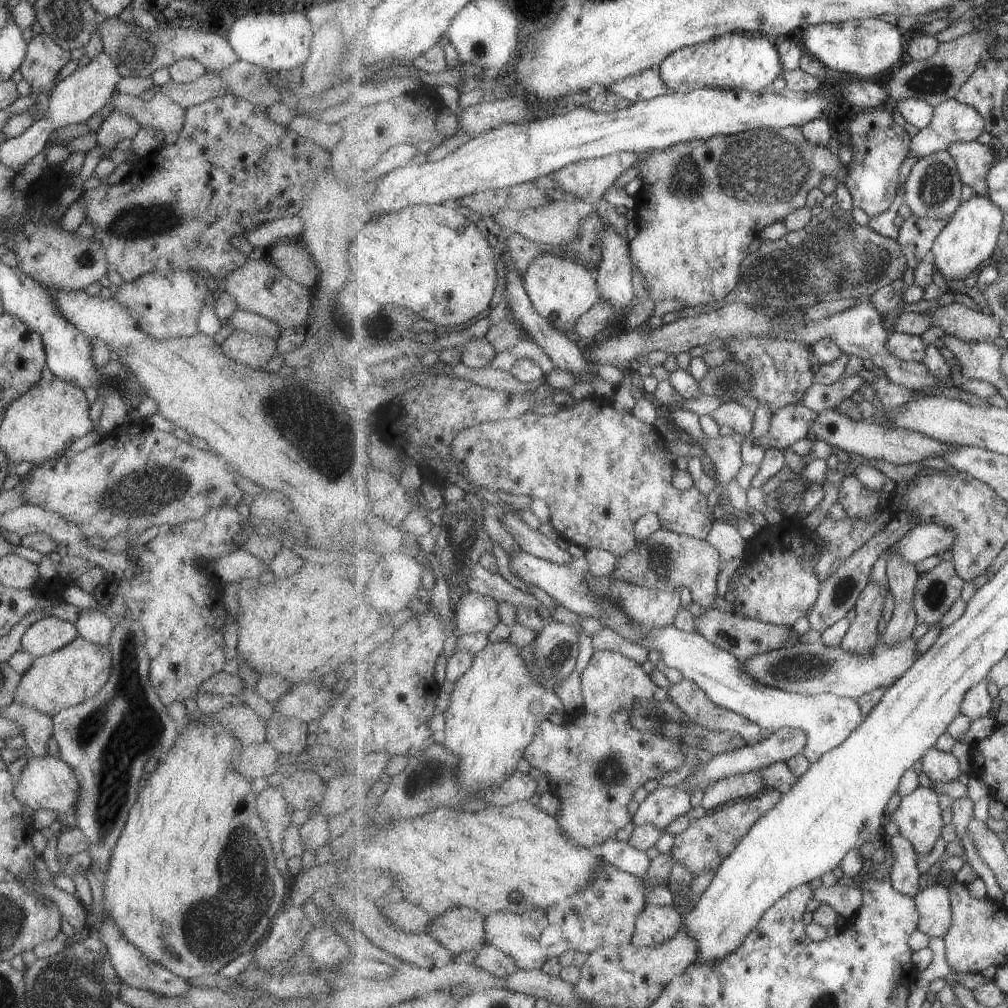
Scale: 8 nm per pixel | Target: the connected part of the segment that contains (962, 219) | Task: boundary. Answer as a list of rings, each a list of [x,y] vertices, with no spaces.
[[[974,193],[969,200],[963,202],[961,208],[957,214],[950,220],[946,229],[938,236],[936,244],[933,249],[931,259],[940,270],[946,281],[963,281],[970,276],[973,272],[980,272],[984,262],[990,260],[996,254],[998,248],[998,240],[1000,240],[1000,234],[1005,231],[1005,213],[1002,212],[1002,208],[998,204],[994,204],[991,195],[988,194],[976,194]]]

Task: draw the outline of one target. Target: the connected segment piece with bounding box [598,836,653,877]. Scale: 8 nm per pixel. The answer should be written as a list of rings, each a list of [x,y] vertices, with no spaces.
[[[617,836],[604,840],[598,851],[612,865],[638,877],[646,876],[653,862],[646,851],[632,846],[629,841],[620,840]]]

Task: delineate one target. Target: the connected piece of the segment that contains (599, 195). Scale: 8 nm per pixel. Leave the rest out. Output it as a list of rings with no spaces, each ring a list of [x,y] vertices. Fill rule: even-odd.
[[[633,151],[614,153],[606,157],[586,159],[570,164],[551,176],[558,188],[578,196],[589,204],[599,204],[606,192],[615,186],[616,180],[633,164],[641,154]]]

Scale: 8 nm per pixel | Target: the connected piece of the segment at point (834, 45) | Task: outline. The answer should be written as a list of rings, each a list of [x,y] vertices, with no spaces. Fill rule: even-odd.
[[[882,17],[814,25],[806,29],[805,44],[812,55],[830,69],[867,79],[890,70],[904,58],[906,50],[900,28]]]

